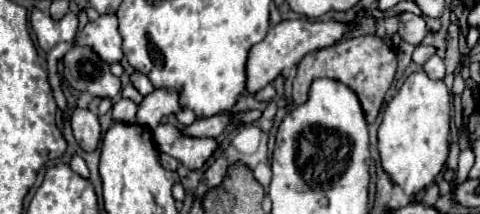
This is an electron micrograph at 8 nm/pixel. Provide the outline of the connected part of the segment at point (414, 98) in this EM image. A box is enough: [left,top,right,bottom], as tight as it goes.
[378,71,450,195]

